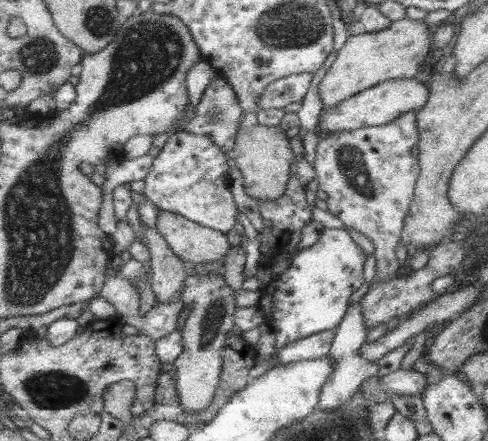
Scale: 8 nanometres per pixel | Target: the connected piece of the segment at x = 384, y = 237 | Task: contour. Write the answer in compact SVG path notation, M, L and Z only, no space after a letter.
M407 112L391 123L382 126L362 127L356 130L344 130L320 137L316 146L314 167L319 189L328 194L325 200L328 212L338 216L346 227L364 234L375 246L376 279L379 283L398 274L400 267L396 258L396 246L401 242L405 216L409 204L414 198L415 184L419 175L418 159L412 156L411 148L418 144L419 134L415 112Z

